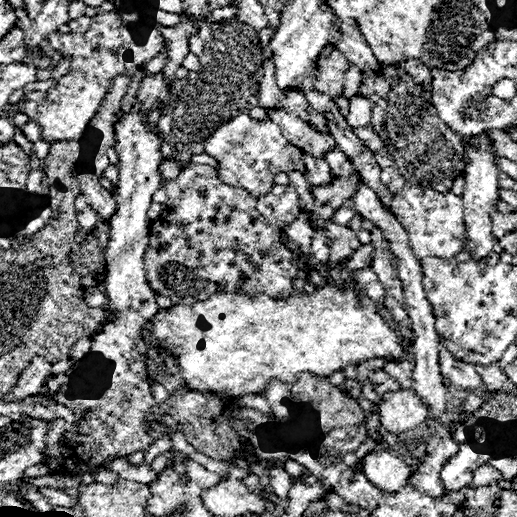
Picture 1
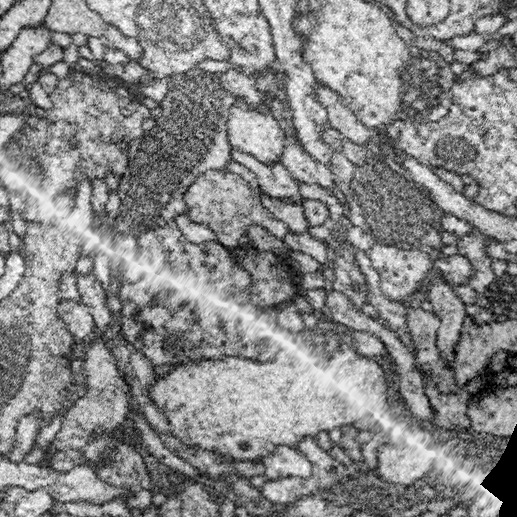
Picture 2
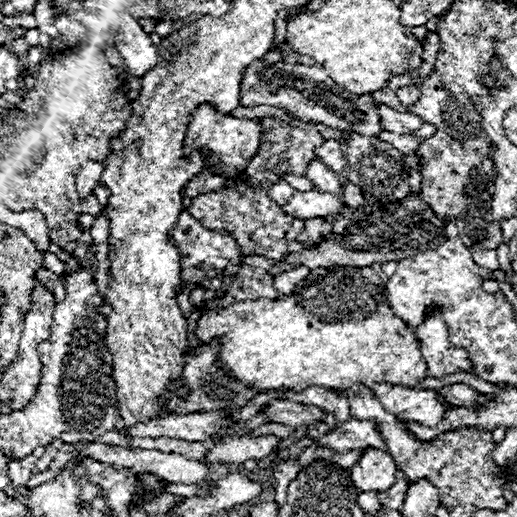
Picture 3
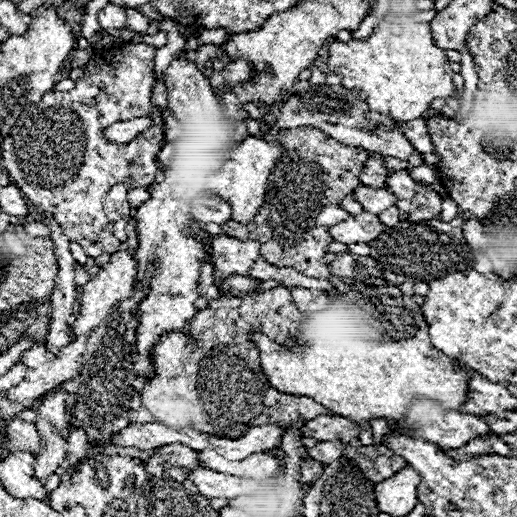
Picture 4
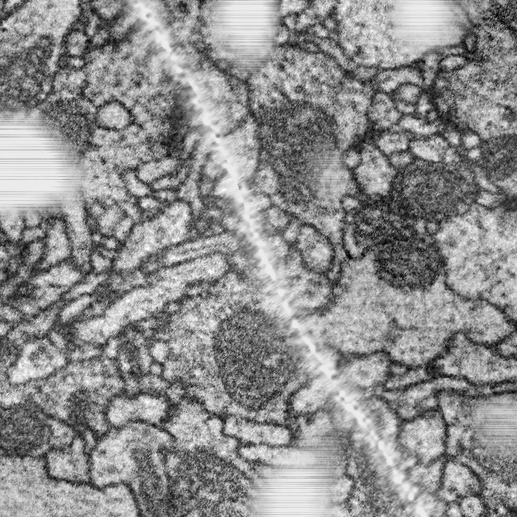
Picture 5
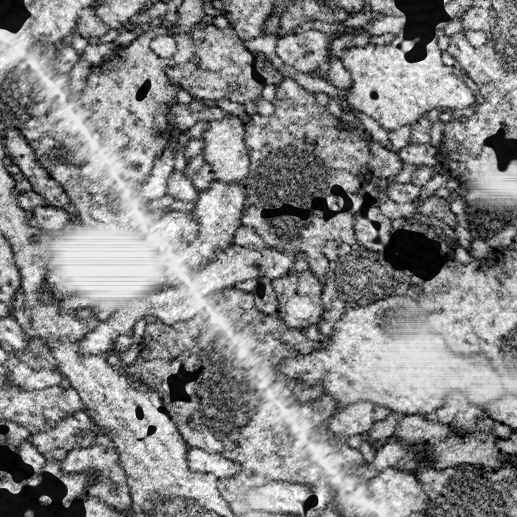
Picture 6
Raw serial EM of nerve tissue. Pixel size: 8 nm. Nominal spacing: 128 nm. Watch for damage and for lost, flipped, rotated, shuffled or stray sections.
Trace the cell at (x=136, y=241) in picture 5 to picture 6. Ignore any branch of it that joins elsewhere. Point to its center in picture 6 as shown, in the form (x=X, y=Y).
(x=175, y=230)

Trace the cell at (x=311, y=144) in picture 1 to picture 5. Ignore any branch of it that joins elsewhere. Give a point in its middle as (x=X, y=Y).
(x=375, y=176)

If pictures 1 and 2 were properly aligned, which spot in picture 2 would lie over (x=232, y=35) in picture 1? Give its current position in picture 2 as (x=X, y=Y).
(x=197, y=90)

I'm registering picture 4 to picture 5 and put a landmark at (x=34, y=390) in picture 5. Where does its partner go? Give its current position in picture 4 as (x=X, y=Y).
(x=5, y=403)

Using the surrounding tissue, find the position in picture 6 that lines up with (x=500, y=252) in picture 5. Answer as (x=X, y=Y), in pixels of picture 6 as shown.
(x=483, y=311)

